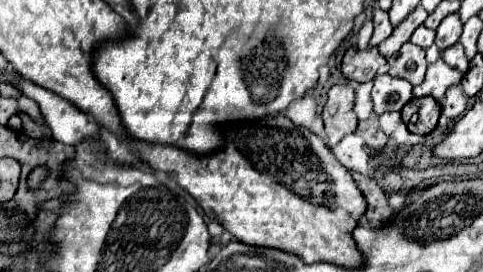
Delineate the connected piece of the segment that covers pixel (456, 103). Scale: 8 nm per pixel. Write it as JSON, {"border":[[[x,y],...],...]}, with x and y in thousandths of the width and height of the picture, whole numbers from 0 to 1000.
{"border":[[[938,313],[930,327],[930,342],[921,349],[917,423],[925,423],[930,438],[946,438],[963,401],[967,401],[967,357],[963,357],[954,313]]]}

